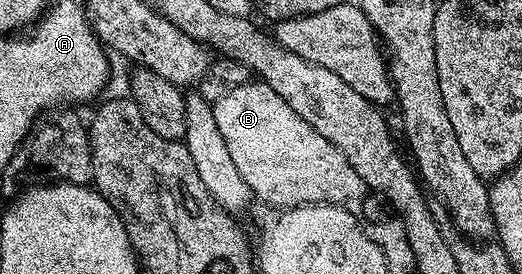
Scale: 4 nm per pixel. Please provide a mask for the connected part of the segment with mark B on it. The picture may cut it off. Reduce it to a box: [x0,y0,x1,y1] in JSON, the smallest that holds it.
[212,82,367,214]

